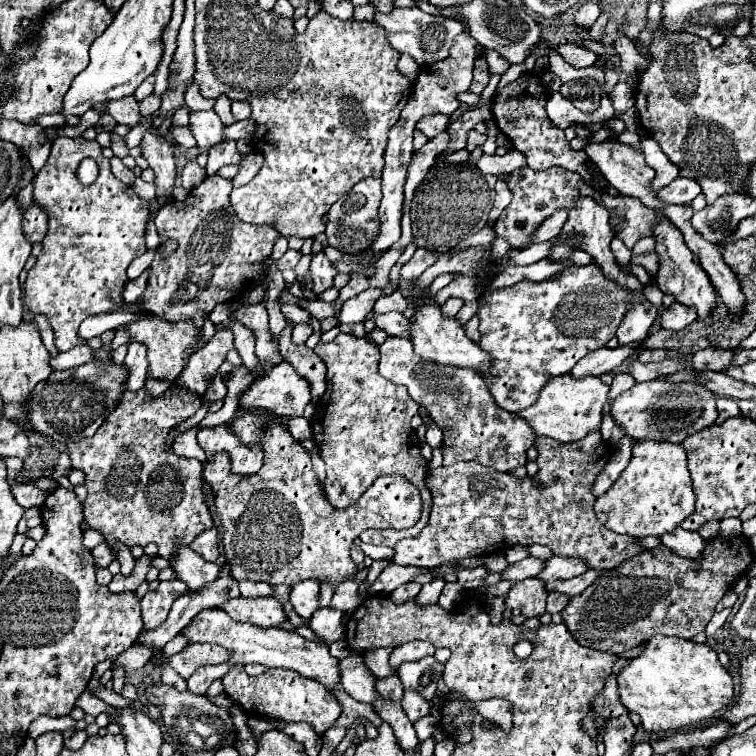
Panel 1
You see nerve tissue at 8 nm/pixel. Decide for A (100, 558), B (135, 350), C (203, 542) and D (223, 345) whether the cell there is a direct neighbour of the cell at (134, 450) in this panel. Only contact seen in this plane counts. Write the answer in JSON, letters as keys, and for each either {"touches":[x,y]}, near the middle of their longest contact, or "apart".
{"A":{"touches":[110,550]},"B":{"touches":[134,390]},"C":{"touches":[201,533]},"D":{"touches":[188,390]}}

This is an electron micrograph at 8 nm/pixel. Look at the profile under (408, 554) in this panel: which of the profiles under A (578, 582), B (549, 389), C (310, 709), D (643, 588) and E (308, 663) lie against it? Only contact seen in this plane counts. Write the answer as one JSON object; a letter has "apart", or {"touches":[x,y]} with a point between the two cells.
{"A":{"touches":[595,569]},"B":{"touches":[565,442]},"C":"apart","D":{"touches":[624,560]},"E":"apart"}

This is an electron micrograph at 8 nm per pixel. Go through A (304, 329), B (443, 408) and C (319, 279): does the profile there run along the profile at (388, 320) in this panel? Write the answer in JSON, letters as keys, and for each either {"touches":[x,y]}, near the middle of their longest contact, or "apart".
{"A":"apart","B":{"touches":[398,336]},"C":"apart"}

